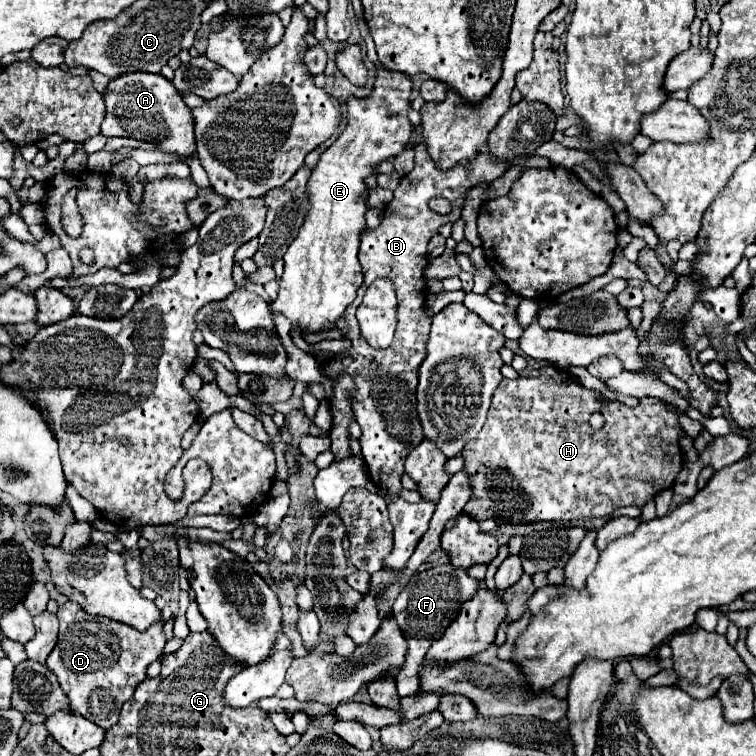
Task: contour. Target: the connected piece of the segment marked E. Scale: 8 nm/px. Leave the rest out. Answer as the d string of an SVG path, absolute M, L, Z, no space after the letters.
M377 70L373 92L365 100L349 98L347 126L341 136L323 152L315 172L309 178L311 210L299 228L297 238L287 248L285 272L279 280L279 296L271 310L279 310L293 324L301 324L303 332L321 332L325 324L337 322L345 308L355 300L363 282L361 264L357 260L359 236L365 228L365 178L375 174L373 166L393 158L411 136L407 110L411 106L411 80L405 74Z

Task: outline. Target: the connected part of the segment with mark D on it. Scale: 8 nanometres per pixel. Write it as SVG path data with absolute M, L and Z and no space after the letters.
M67 600L65 604L59 606L57 618L61 624L59 626L59 640L47 658L47 666L55 672L63 692L69 696L73 712L81 714L83 718L87 718L107 730L119 722L121 706L133 696L137 684L141 684L145 680L147 666L161 658L161 650L165 644L163 622L159 620L159 624L151 624L149 630L139 632L139 630L135 630L127 624L121 624L117 620L109 620L103 616L91 616L91 614L83 612L83 608L79 608L79 604L71 602L71 600Z

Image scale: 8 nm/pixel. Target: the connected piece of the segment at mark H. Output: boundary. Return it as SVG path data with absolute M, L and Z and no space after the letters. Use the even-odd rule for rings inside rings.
M547 366L539 370L539 376L531 376L531 378L517 378L517 380L503 380L499 384L499 388L493 392L493 402L487 414L487 422L483 426L483 430L479 432L479 436L475 440L471 440L465 450L465 470L471 472L471 484L473 484L473 496L471 500L465 504L465 512L475 518L475 520L487 520L487 518L495 518L499 524L531 524L531 522L543 522L543 520L581 520L581 518L603 518L609 516L613 510L621 508L621 506L637 506L643 508L643 504L651 498L655 498L655 494L659 494L665 488L671 488L677 474L683 468L683 454L679 448L679 438L683 436L683 428L677 422L677 414L673 410L669 410L661 400L657 398L645 398L641 400L641 404L637 408L627 408L621 402L615 400L597 400L603 398L601 394L583 388L569 372L559 370L555 366ZM593 412L601 412L605 416L605 426L601 430L593 430L589 426L589 416Z

